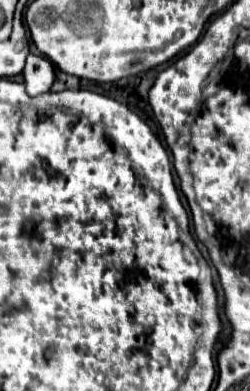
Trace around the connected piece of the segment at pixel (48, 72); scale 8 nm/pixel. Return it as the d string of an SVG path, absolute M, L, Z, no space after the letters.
M28 55L22 75L24 75L26 93L30 97L48 93L54 83L54 67L46 57L40 57L40 55Z

